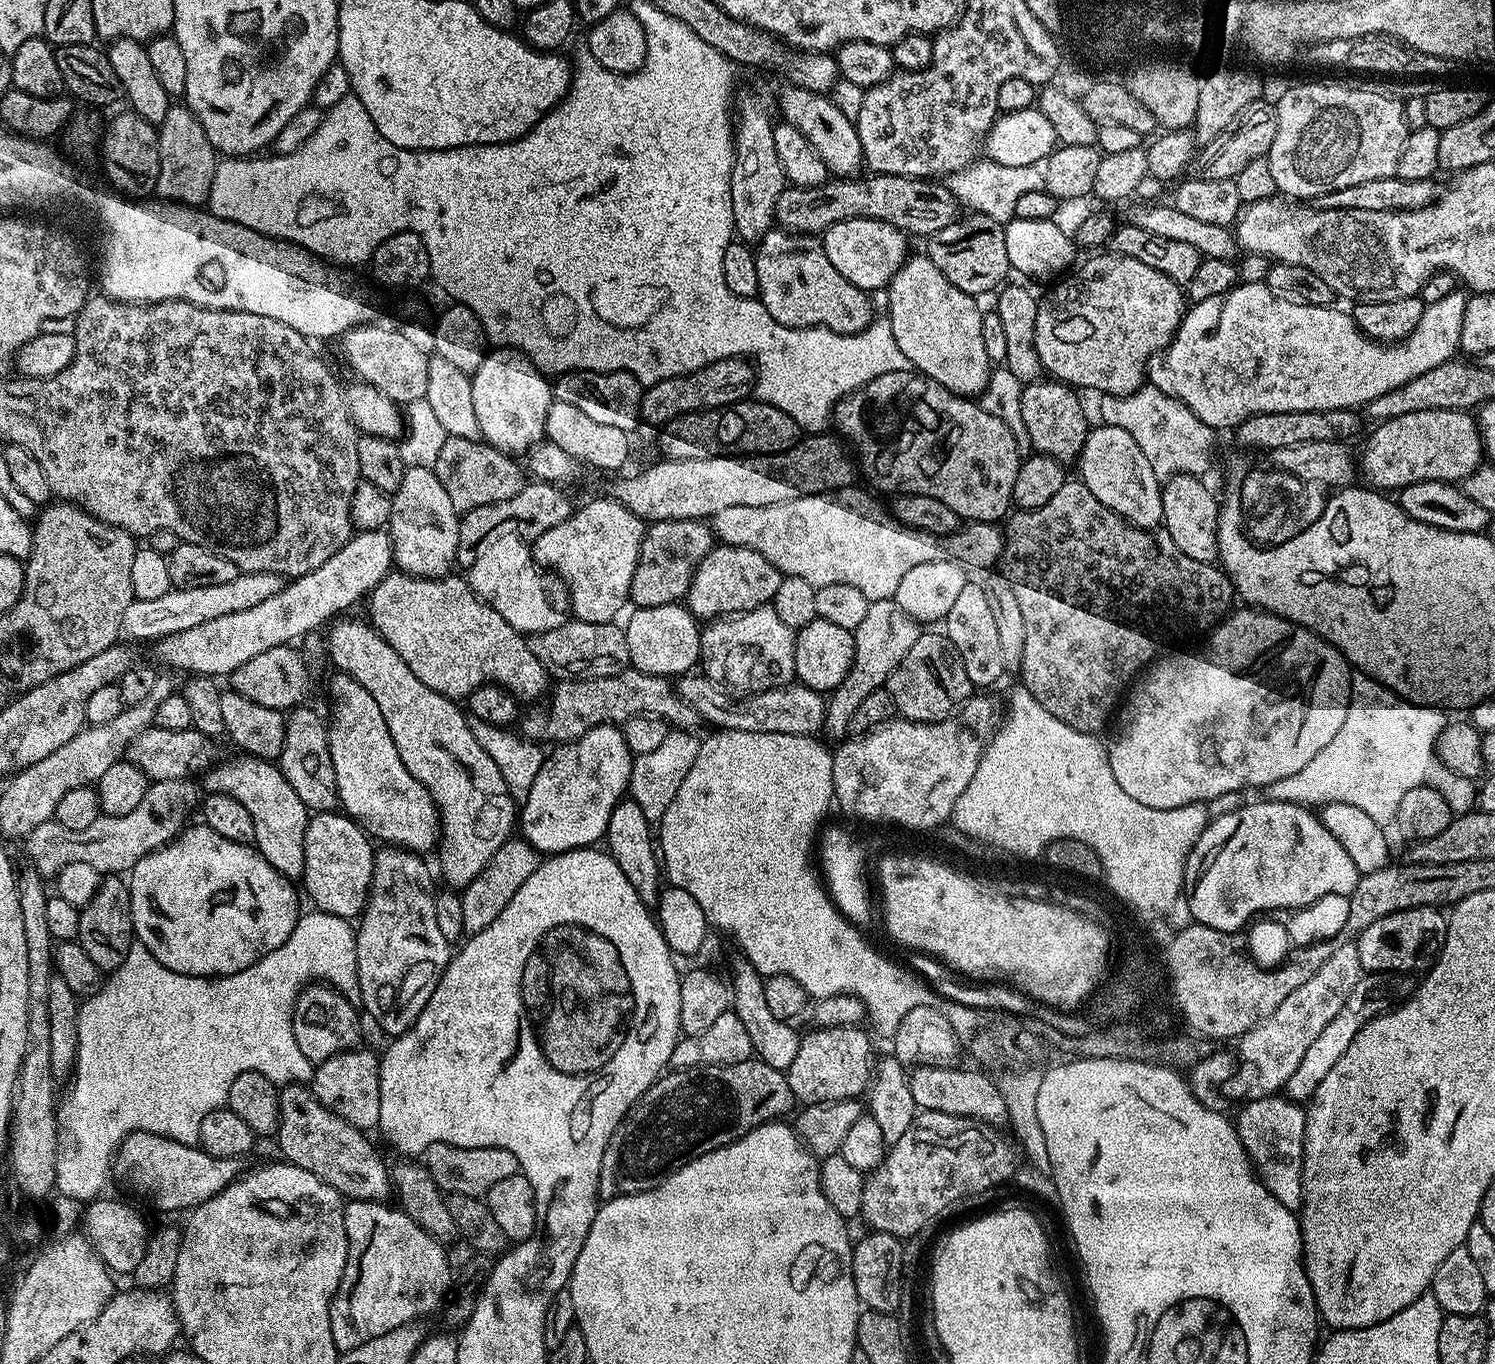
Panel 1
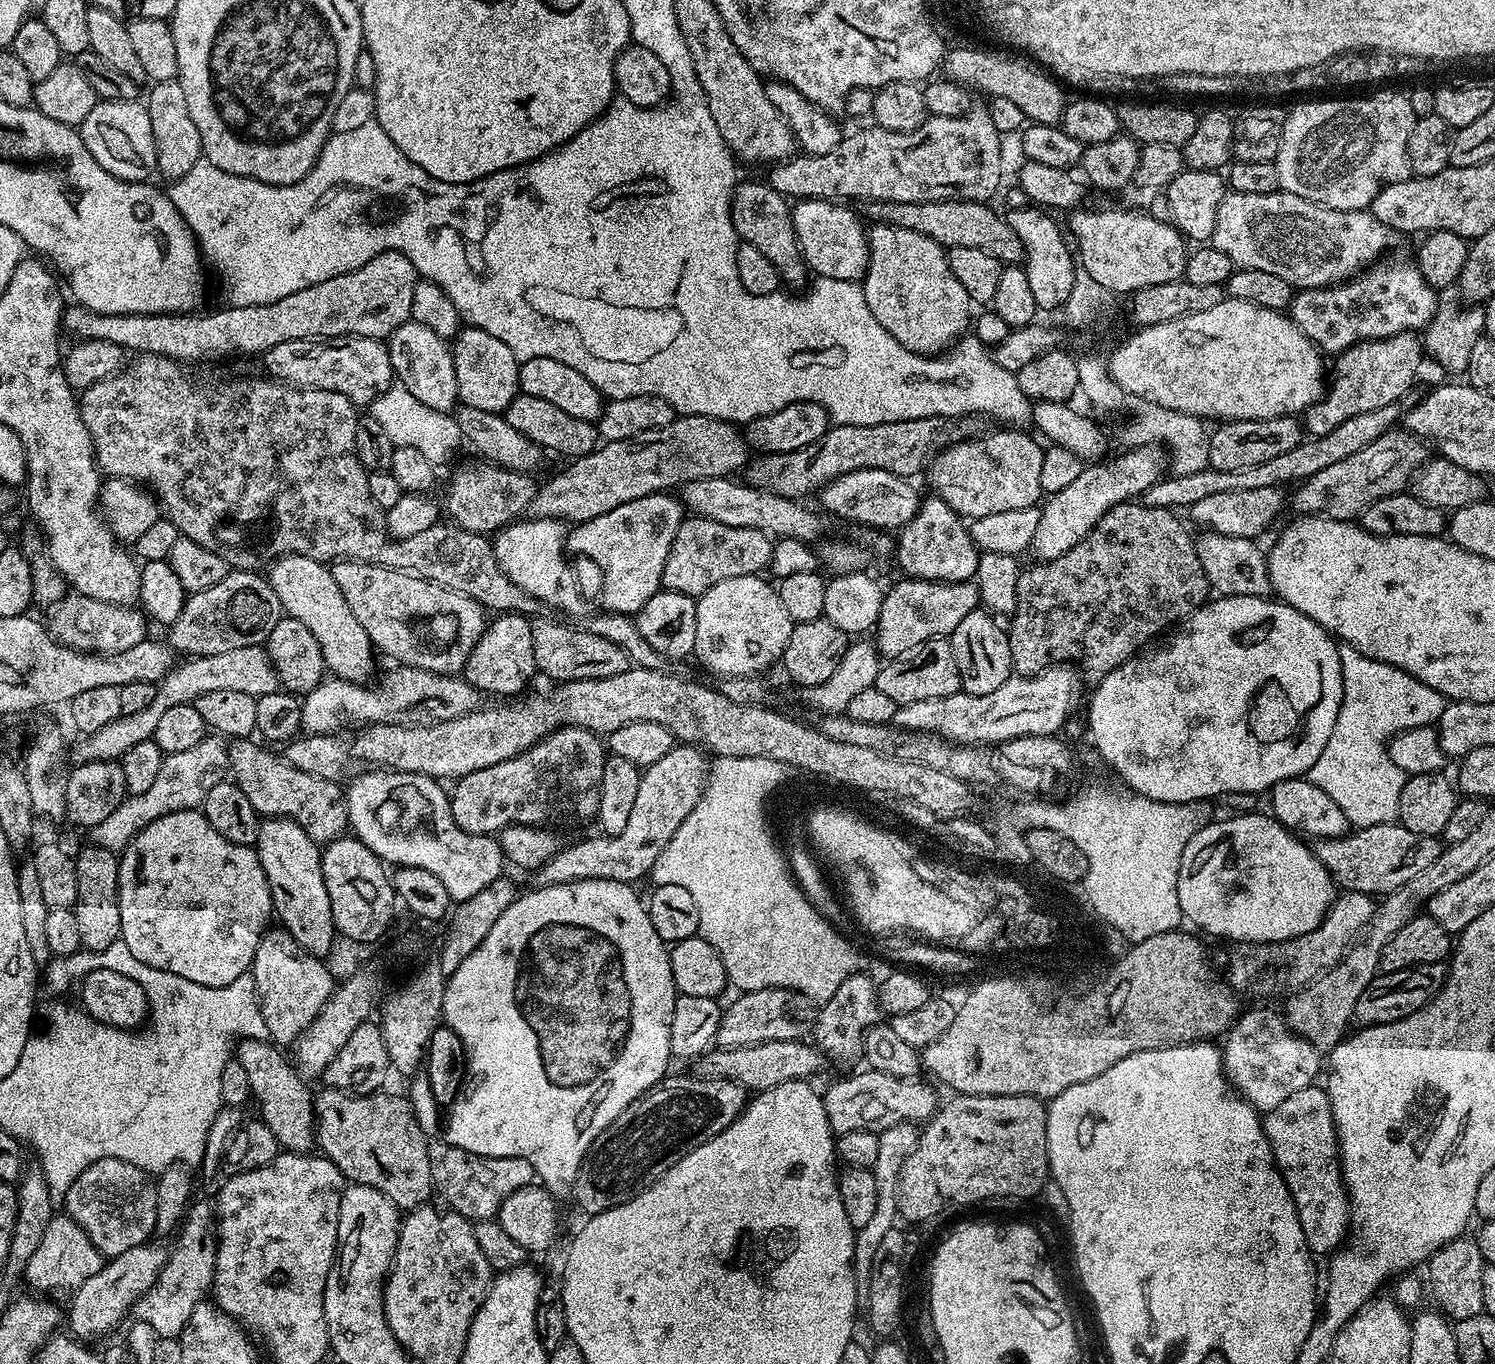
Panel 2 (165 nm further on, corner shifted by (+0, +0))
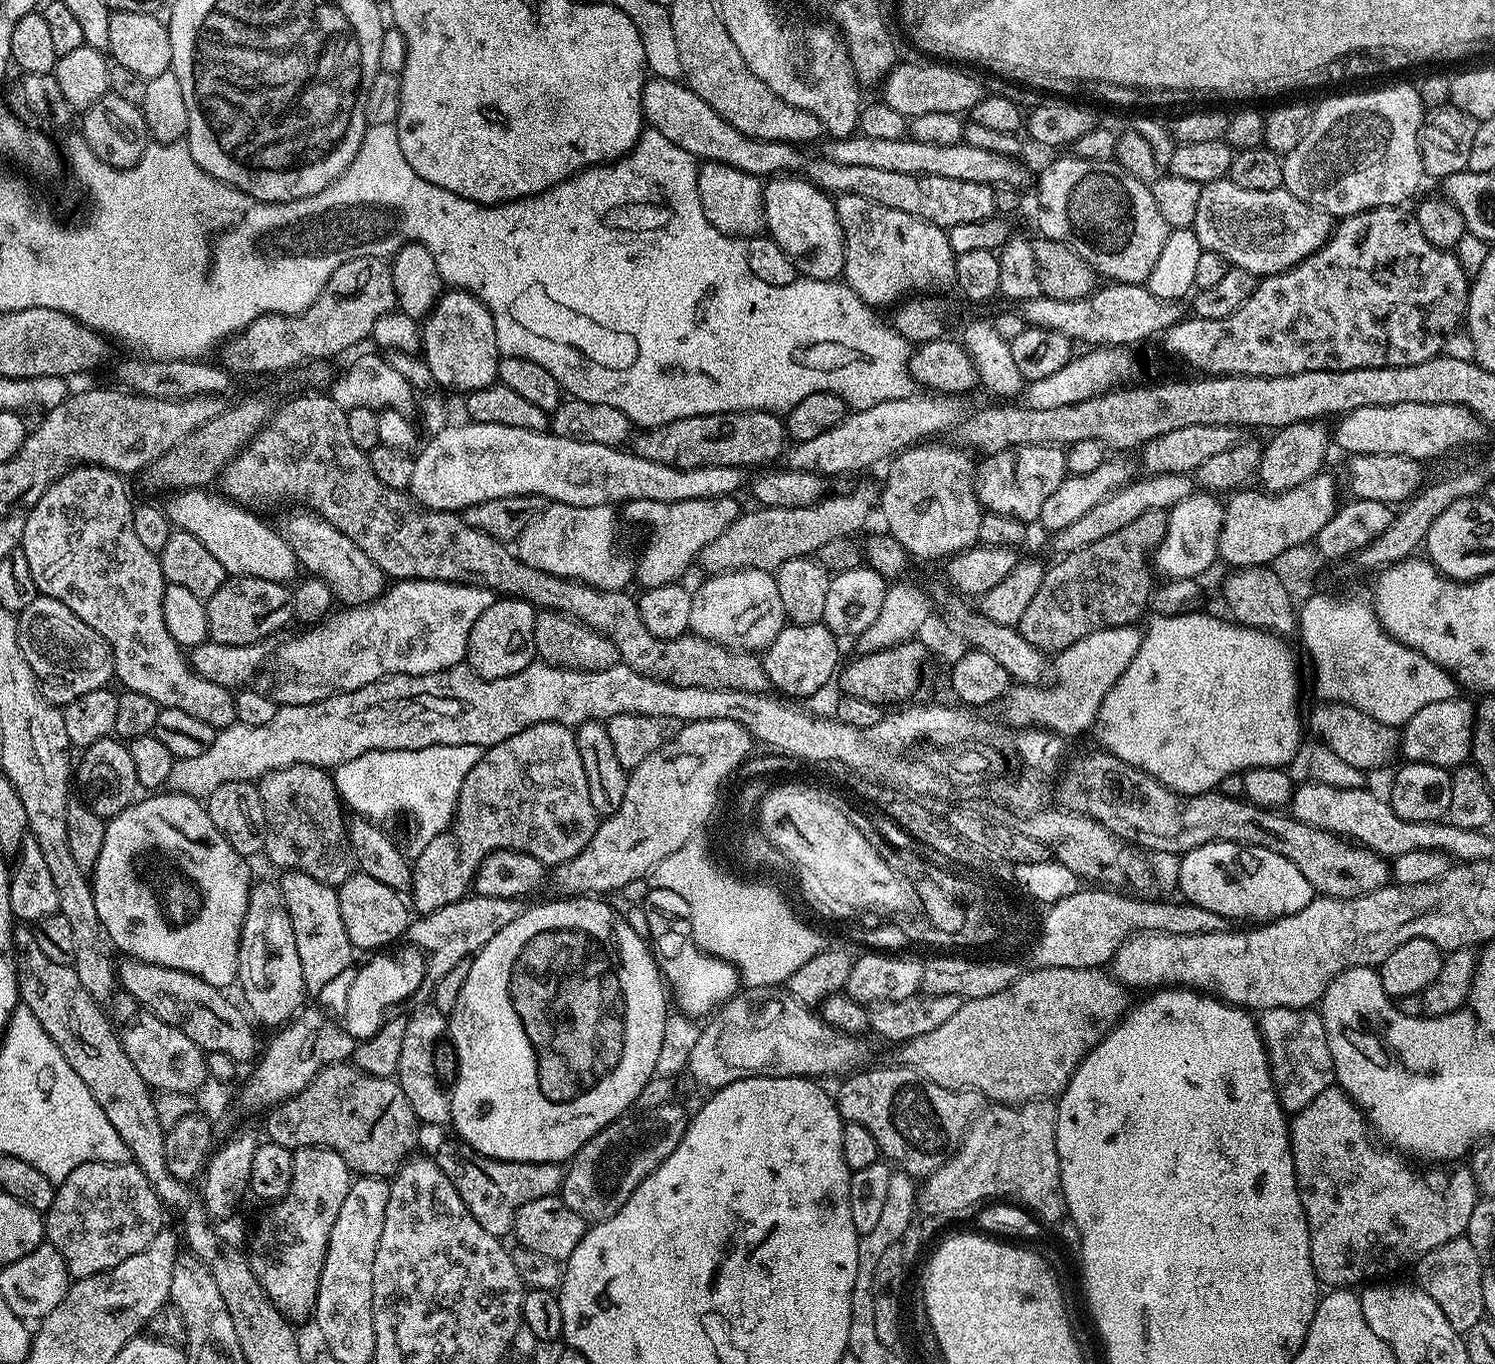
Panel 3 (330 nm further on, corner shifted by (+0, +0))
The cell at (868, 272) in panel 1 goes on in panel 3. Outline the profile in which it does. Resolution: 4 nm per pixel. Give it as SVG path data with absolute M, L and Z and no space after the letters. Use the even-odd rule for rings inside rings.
M796 174L773 176L764 184L764 226L794 262L797 273L809 280L840 280L844 275L844 235L836 205L829 193Z

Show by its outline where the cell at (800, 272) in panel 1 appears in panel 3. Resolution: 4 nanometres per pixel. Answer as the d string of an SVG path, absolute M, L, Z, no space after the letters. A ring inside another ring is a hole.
M705 160L698 168L698 198L710 226L722 234L751 238L765 231L764 184L761 177L734 170L734 166L726 166L722 162Z

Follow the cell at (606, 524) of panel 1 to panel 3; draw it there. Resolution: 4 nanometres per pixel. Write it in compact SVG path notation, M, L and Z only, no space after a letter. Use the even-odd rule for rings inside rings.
M719 496L718 498L710 498L709 500L687 500L686 502L650 502L649 500L630 500L623 505L622 516L628 520L633 520L636 524L645 524L648 527L648 545L644 548L644 553L640 556L640 561L634 564L634 580L641 589L653 588L654 586L666 586L683 581L685 578L684 571L691 564L697 563L700 552L706 546L710 546L710 542L714 542L714 538L718 538L718 534L722 534L724 530L732 522L742 515L742 508L735 504L732 496Z

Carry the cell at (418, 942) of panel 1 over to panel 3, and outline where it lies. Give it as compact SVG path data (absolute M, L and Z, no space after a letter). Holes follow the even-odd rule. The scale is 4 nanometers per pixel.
M429 1002L415 1009L416 1013L408 1016L406 1035L402 1042L402 1055L398 1058L396 1076L402 1086L402 1094L410 1101L416 1119L421 1125L445 1124L452 1122L452 1097L447 1087L440 1085L436 1077L436 1047L440 1039L445 1039L448 1031L449 1017L439 1012L436 1005Z

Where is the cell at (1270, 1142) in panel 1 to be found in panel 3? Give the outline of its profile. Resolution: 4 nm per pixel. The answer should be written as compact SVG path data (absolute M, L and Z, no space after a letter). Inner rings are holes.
M1333 1086L1322 1090L1322 1094L1318 1094L1318 1098L1314 1098L1314 1102L1310 1102L1310 1106L1306 1106L1302 1111L1295 1113L1291 1117L1288 1137L1292 1143L1292 1161L1294 1162L1294 1170L1296 1171L1296 1189L1300 1191L1302 1206L1306 1214L1306 1222L1310 1230L1310 1258L1312 1259L1312 1268L1315 1270L1317 1281L1321 1285L1332 1284L1331 1287L1333 1289L1351 1289L1353 1286L1356 1286L1352 1284L1361 1283L1360 1285L1363 1285L1365 1282L1372 1282L1377 1278L1387 1277L1384 1276L1387 1272L1396 1272L1399 1268L1406 1267L1407 1264L1409 1266L1415 1265L1426 1254L1430 1254L1430 1250L1434 1250L1438 1246L1442 1246L1446 1242L1450 1242L1454 1238L1467 1233L1470 1214L1474 1214L1478 1203L1478 1193L1476 1183L1472 1177L1471 1167L1436 1166L1433 1167L1436 1168L1433 1172L1428 1172L1425 1176L1420 1172L1415 1172L1408 1165L1411 1163L1401 1153L1393 1150L1391 1147L1385 1146L1379 1139L1374 1138L1368 1121L1364 1119L1364 1111L1360 1109L1359 1104L1355 1104L1348 1097L1345 1089L1339 1086Z

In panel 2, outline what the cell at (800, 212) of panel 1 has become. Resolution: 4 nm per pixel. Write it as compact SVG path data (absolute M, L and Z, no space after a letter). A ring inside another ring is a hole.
M939 200L938 202L875 202L869 203L869 221L881 224L902 226L902 230L914 230L934 238L945 250L953 248L973 248L998 258L1001 265L1020 266L1025 263L1022 240L1014 234L1005 217L988 208L987 203L979 200Z

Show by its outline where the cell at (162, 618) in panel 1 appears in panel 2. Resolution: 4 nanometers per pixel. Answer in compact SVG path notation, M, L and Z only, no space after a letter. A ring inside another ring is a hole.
M68 594L49 612L52 613L46 619L48 633L60 644L76 648L79 652L107 654L130 650L130 646L142 642L149 635L143 611L123 604L102 602L98 598Z

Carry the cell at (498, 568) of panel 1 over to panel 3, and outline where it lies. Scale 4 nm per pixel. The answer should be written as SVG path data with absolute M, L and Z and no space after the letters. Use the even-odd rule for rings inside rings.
M549 503L545 507L542 514L538 514L538 518L534 518L534 522L530 522L530 526L526 526L526 530L522 530L520 539L515 541L514 551L520 560L526 566L534 566L534 570L542 570L546 574L554 574L558 578L566 578L567 580L580 580L584 584L594 586L598 590L614 590L615 592L623 592L631 585L634 580L634 568L631 563L623 564L622 561L616 560L616 516L618 520L618 512L615 507L603 504L602 506L570 506L569 504Z

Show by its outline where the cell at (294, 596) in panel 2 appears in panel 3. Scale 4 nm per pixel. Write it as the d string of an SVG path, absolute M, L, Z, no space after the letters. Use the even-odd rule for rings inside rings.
M181 488L173 491L166 503L168 519L173 529L194 534L218 562L222 562L225 573L229 577L249 576L250 578L266 578L292 582L297 579L298 565L294 550L286 543L283 535L276 532L264 520L259 520L253 509L229 500L223 494L204 488Z

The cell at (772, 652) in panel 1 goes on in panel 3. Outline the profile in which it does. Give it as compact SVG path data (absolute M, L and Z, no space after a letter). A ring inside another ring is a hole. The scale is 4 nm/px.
M743 568L737 572L718 572L692 592L690 606L691 635L718 642L741 652L759 653L768 648L786 627L782 598L778 598L776 577L771 572Z

